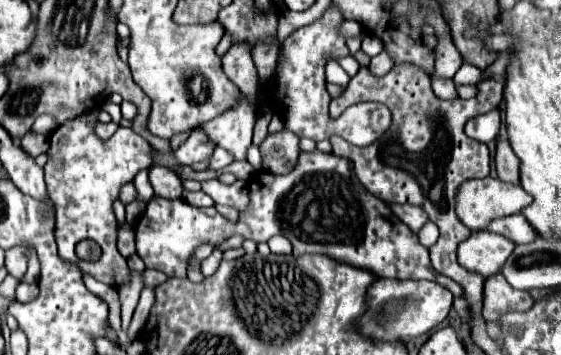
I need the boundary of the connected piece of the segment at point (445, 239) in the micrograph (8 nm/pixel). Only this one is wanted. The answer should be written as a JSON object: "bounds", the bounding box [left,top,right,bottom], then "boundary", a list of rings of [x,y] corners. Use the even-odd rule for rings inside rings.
{"bounds":[330,64,502,310],"boundary":[[[396,64],[384,76],[374,76],[368,68],[360,68],[358,74],[350,80],[344,94],[330,102],[330,116],[337,118],[348,106],[368,100],[382,102],[388,106],[388,110],[392,112],[390,128],[374,144],[362,148],[352,146],[340,136],[330,136],[332,152],[336,156],[348,158],[354,164],[358,180],[368,188],[368,192],[372,192],[380,200],[396,204],[414,204],[428,214],[428,220],[434,222],[440,230],[438,242],[430,246],[434,270],[456,280],[464,288],[466,300],[472,306],[472,310],[480,310],[484,278],[474,272],[468,272],[456,260],[456,248],[462,240],[470,236],[470,230],[458,220],[454,212],[454,198],[458,186],[464,180],[486,178],[490,172],[486,144],[468,138],[464,132],[464,124],[470,118],[484,114],[502,102],[502,84],[494,78],[488,78],[478,84],[478,94],[474,98],[442,100],[432,92],[428,74],[424,74],[424,70],[416,64]]]}

